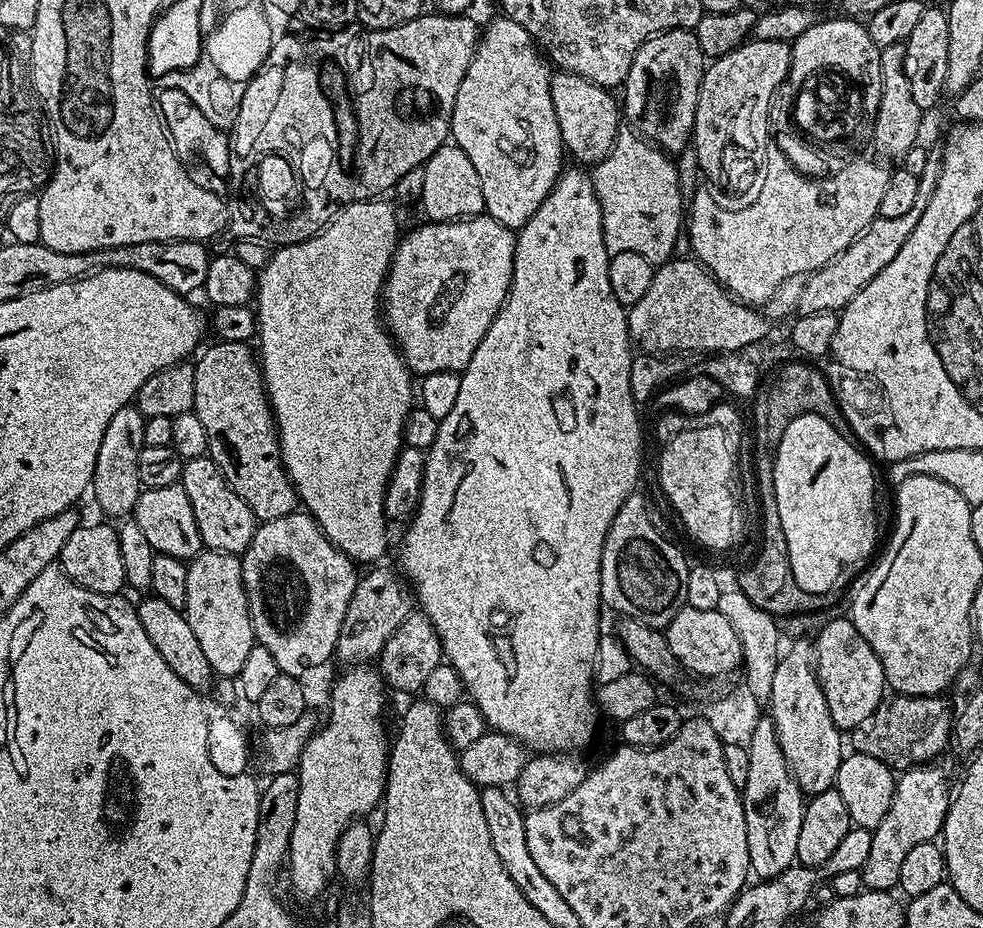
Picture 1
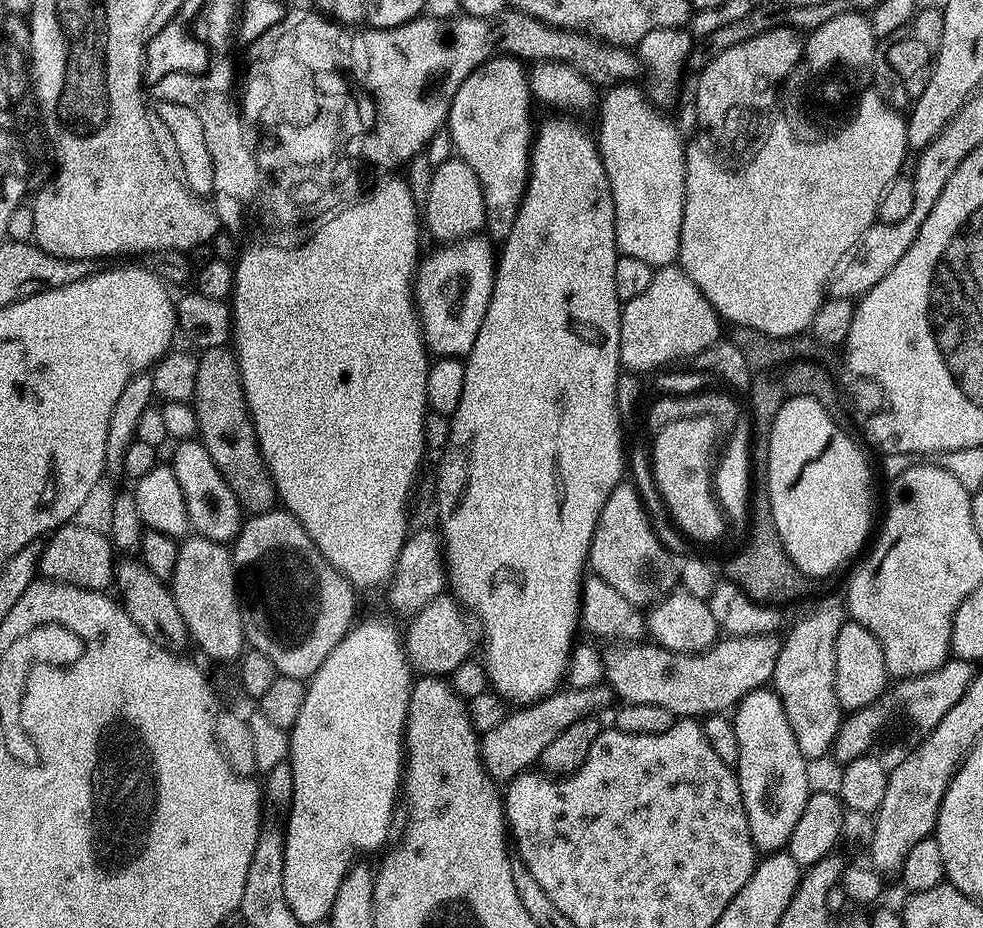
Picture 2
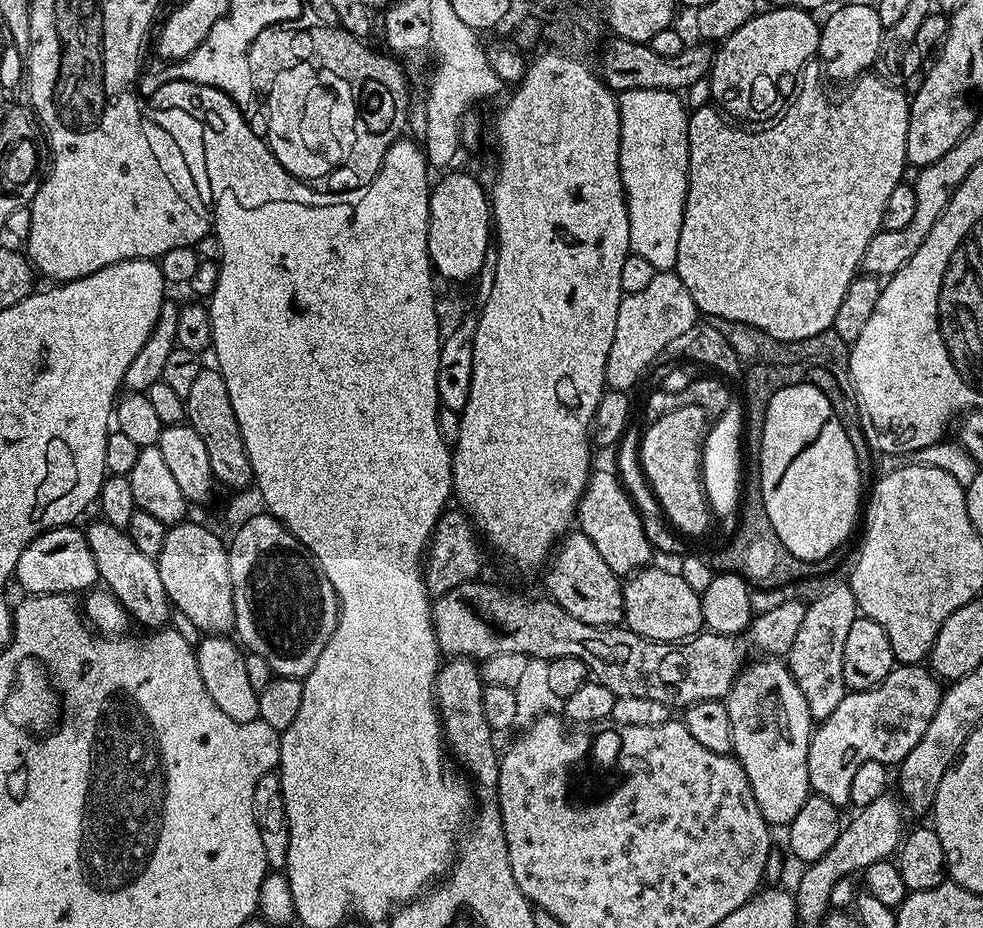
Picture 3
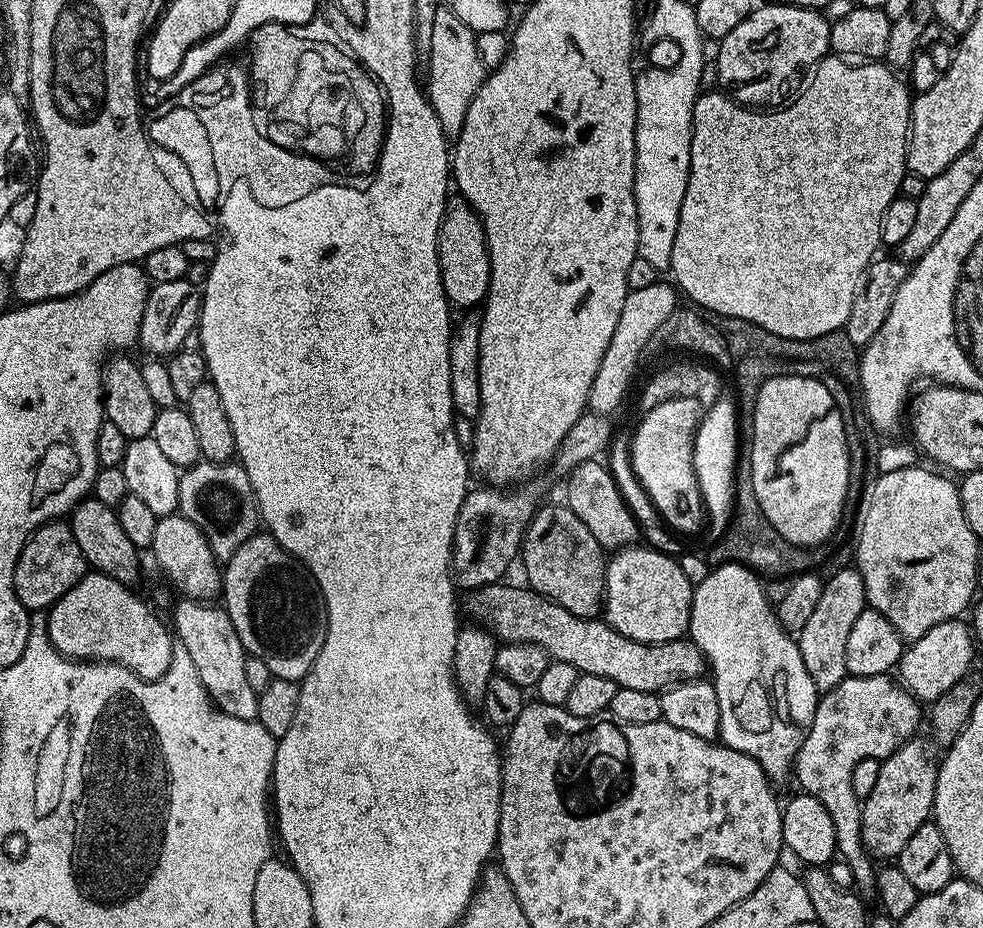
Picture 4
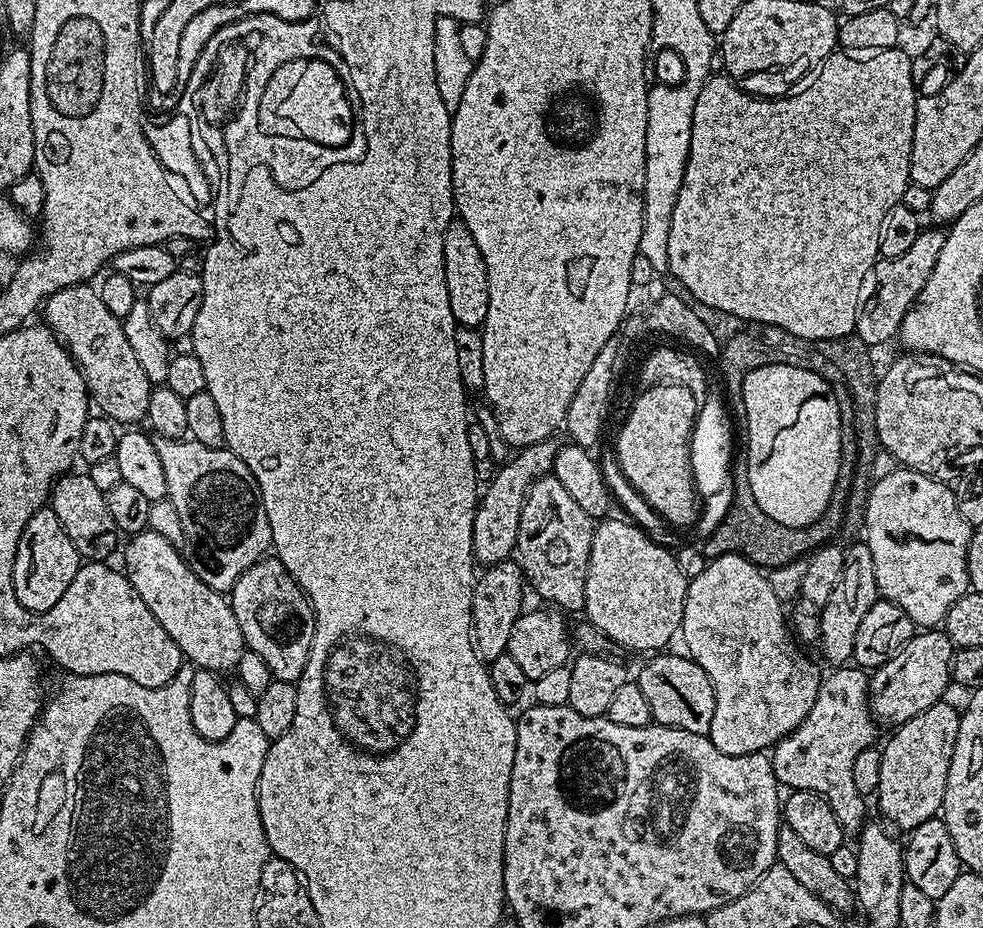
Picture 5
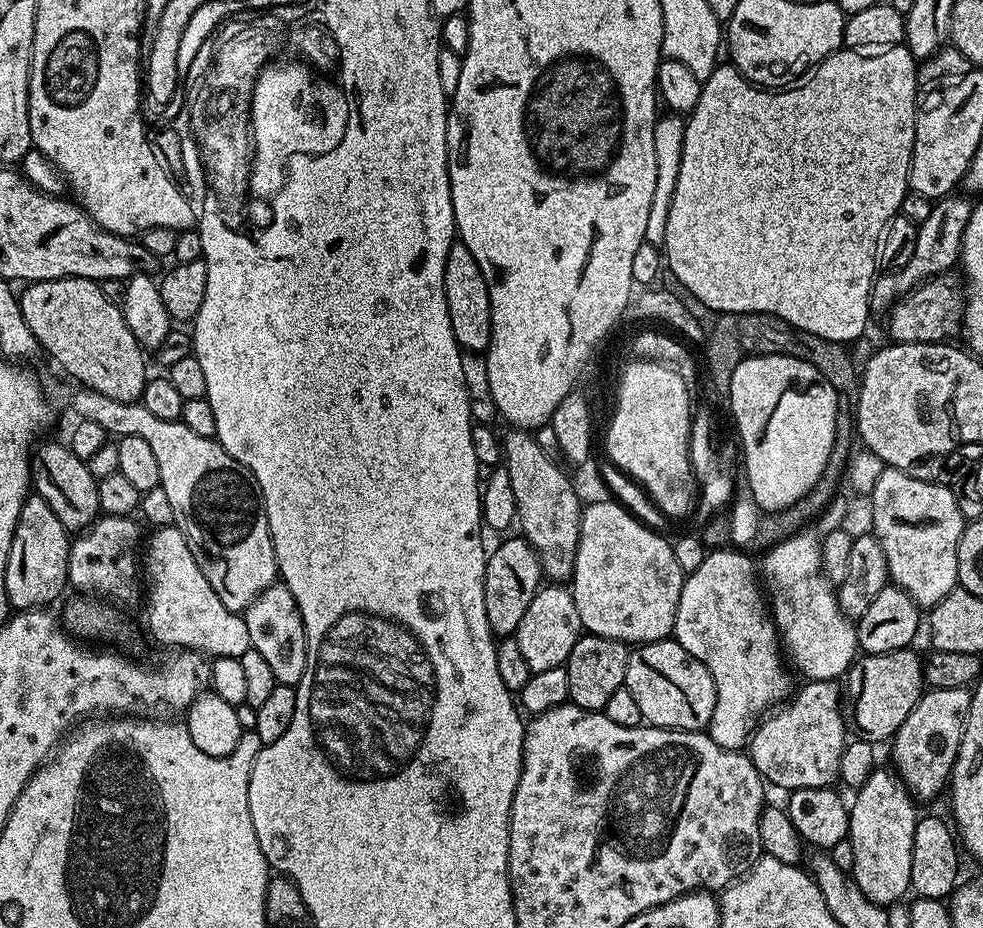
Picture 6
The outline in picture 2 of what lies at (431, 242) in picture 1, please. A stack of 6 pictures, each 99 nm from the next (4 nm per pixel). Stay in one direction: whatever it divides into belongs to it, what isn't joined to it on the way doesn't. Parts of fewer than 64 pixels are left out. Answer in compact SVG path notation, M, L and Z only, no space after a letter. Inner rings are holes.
M477 234L445 243L419 261L414 277L414 303L420 317L424 346L433 357L467 357L474 338L486 318L486 306L496 281L497 249L489 239Z

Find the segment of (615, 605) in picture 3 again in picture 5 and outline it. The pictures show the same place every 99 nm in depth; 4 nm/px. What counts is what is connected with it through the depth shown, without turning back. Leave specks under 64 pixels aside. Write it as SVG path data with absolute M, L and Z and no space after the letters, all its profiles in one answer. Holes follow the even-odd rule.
M555 474L541 476L532 484L532 488L528 491L526 502L522 506L522 518L518 522L518 538L516 539L515 559L520 565L520 569L524 572L524 578L529 589L532 588L544 600L549 600L549 605L555 606L557 609L563 610L565 613L579 613L584 607L584 599L586 598L586 574L588 573L588 559L590 558L590 550L592 549L592 530L594 527L593 517L586 514L586 510L582 510L582 506L578 506L578 502L574 502L574 498L570 498L570 494L563 488L562 482L558 482Z

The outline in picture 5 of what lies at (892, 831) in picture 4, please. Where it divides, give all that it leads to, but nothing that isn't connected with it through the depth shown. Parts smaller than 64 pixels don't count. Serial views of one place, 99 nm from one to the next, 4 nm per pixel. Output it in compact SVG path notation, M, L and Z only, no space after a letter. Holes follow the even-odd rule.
M940 701L899 725L893 731L895 733L889 738L886 746L883 745L880 754L882 758L881 775L874 796L875 799L878 798L878 808L885 817L882 818L889 825L894 824L902 829L902 832L909 832L921 825L922 822L933 819L943 809L946 778L949 777L950 758L954 754L960 717L959 709Z

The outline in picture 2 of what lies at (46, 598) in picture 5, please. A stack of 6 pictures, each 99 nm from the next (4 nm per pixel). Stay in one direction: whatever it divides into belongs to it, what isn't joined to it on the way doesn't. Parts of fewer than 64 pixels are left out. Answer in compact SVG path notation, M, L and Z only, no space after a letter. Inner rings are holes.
M69 522L63 524L47 537L40 554L38 572L41 577L56 580L59 584L72 584L76 588L91 588L93 590L107 589L107 584L111 585L114 580L114 549L112 541L108 539L103 531L96 528L87 528L81 522Z

